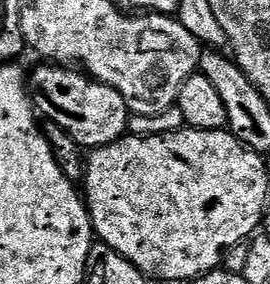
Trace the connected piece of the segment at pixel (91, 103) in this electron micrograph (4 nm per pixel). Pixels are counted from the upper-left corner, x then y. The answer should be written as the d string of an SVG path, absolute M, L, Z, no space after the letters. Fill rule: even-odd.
M39 64L29 74L29 93L36 111L46 121L61 124L80 139L87 148L113 144L129 130L129 111L121 92L96 82L79 68L64 68L58 64ZM44 114L44 115L43 115Z

